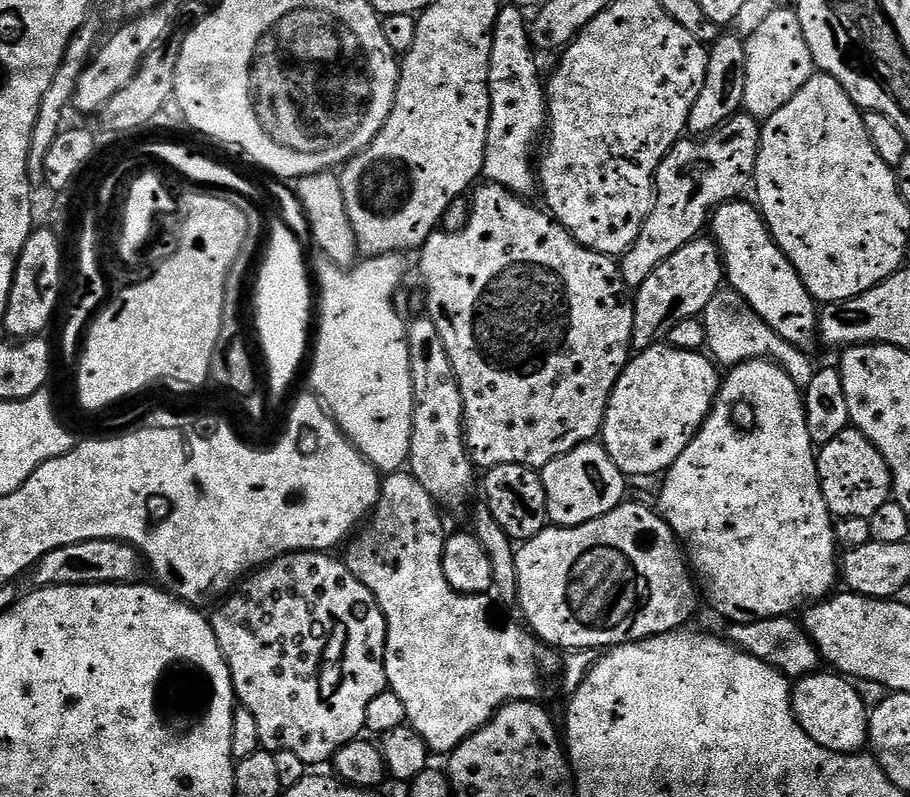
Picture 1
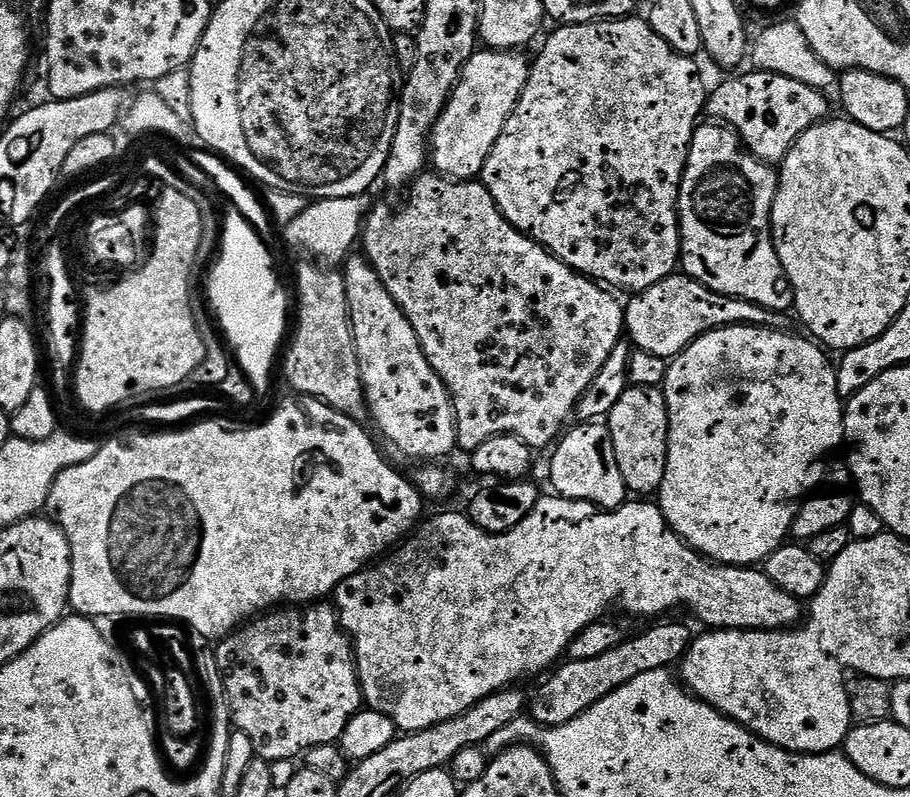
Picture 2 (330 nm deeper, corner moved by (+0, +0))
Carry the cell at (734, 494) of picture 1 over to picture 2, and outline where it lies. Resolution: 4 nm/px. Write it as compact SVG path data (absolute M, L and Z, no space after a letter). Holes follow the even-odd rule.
M731 324L725 328L716 328L713 332L693 340L689 348L676 355L669 363L668 373L662 385L668 407L668 457L666 474L662 478L658 493L660 512L672 531L677 532L701 556L717 564L760 566L770 554L777 552L780 545L789 539L792 523L800 514L802 501L825 479L826 468L824 472L823 460L836 447L844 444L845 401L838 394L833 361L828 361L829 353L815 339L807 335L795 336L788 331L755 324Z

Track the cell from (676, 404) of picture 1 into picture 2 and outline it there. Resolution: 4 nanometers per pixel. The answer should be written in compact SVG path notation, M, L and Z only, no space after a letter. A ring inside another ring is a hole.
M629 386L622 398L618 398L614 410L610 410L606 423L614 442L618 470L622 470L629 493L659 493L668 457L668 407L663 391L660 388Z

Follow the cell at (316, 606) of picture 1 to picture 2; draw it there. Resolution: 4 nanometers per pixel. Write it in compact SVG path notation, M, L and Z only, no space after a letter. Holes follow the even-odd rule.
M313 602L269 611L223 637L214 651L224 680L224 697L228 700L231 723L235 731L250 738L250 746L254 746L259 759L269 762L296 760L319 744L336 744L342 730L346 730L346 722L350 722L355 712L361 711L362 693L360 679L356 677L354 649L331 603Z

